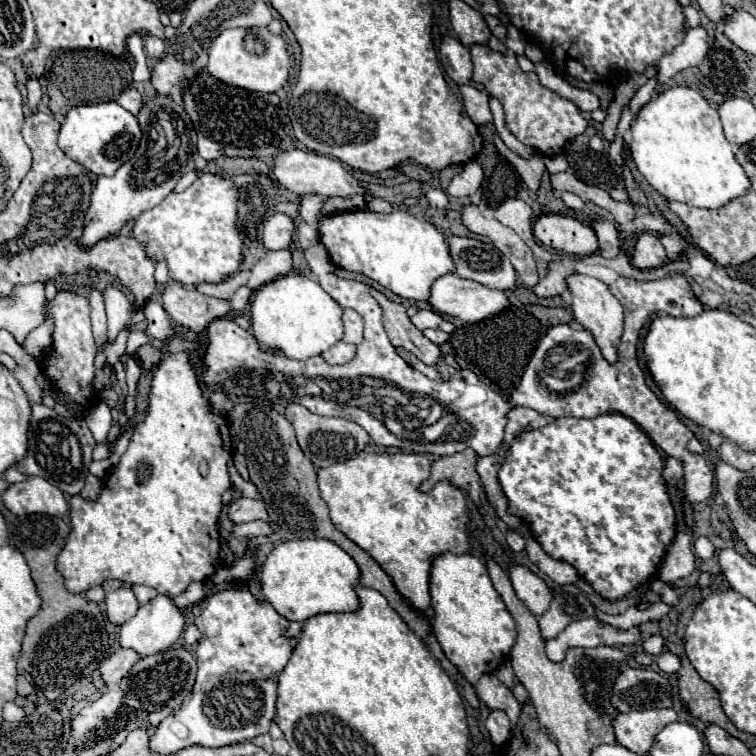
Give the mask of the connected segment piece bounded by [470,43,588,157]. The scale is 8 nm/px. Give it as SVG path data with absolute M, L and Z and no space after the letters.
M482 43L470 45L470 53L474 63L472 81L480 83L490 97L496 97L502 103L506 127L524 145L534 147L542 155L550 157L560 153L568 141L572 141L574 137L582 135L588 129L588 119L580 113L578 105L544 87L536 73L522 73L514 53L504 55Z

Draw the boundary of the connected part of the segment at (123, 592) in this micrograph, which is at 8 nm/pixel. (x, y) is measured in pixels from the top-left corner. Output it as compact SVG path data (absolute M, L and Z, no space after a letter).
M116 589L106 595L106 617L114 625L122 625L138 611L138 601L130 589Z

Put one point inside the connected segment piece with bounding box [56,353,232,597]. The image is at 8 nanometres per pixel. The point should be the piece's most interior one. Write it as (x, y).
(155, 522)

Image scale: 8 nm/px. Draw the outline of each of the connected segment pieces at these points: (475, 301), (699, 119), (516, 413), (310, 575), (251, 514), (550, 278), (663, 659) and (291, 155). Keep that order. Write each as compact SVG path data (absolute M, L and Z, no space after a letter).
M446 273L446 275L442 275L434 281L434 285L430 289L428 303L432 305L432 311L436 311L440 315L454 317L454 319L460 319L464 323L478 323L478 321L494 315L494 313L500 313L502 309L506 309L510 305L506 291L488 289L488 287L476 283L476 281L460 279L456 273Z
M668 87L652 97L636 113L630 133L630 153L638 171L666 199L702 209L718 209L750 189L750 179L734 159L716 109L690 87Z
M516 407L508 413L508 423L506 423L506 437L504 437L504 445L510 445L512 437L518 435L518 429L538 429L544 425L550 425L554 421L554 417L548 415L540 415L534 409L526 409L526 407Z
M294 539L278 543L266 557L260 571L262 597L288 621L306 621L318 613L356 611L354 585L360 571L356 561L336 543L326 539Z
M240 497L230 503L230 519L234 523L248 523L248 521L256 521L256 519L268 521L266 503L262 503L262 497L258 497L258 499Z
M550 261L546 277L540 277L540 281L534 287L534 293L538 297L554 297L562 295L566 289L566 275L572 275L574 271L566 267L562 261Z
M664 651L664 653L660 653L656 663L658 663L660 671L664 671L664 673L676 673L676 671L678 671L678 667L680 667L680 661L678 661L678 657L676 657L676 655L672 655L670 651Z
M292 149L284 151L274 157L274 177L278 179L280 185L290 189L296 195L308 195L308 193L318 193L324 197L348 197L354 193L364 193L364 189L358 185L358 181L348 173L346 165L334 157L326 155L316 155L314 151L302 151L302 149Z

